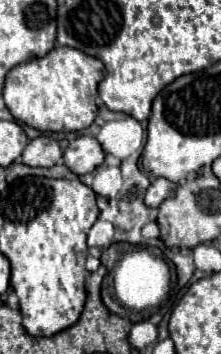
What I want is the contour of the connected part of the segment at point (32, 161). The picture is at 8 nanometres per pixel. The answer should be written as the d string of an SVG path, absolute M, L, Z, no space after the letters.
M38 136L30 140L22 154L22 162L28 166L56 166L62 160L62 148L58 140L50 136Z

